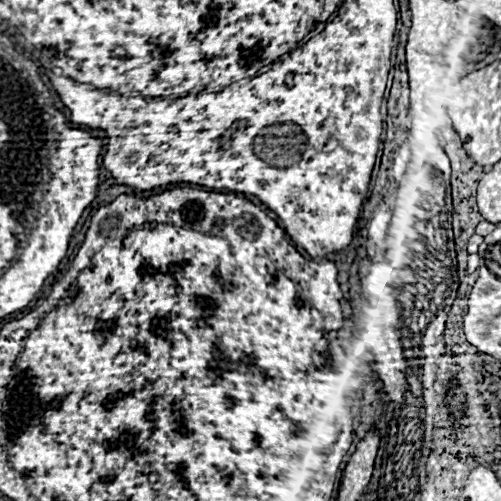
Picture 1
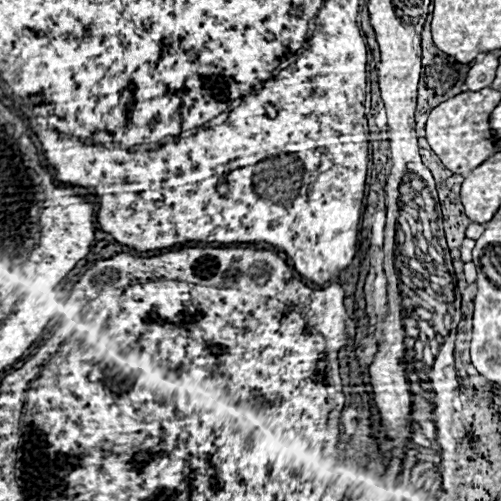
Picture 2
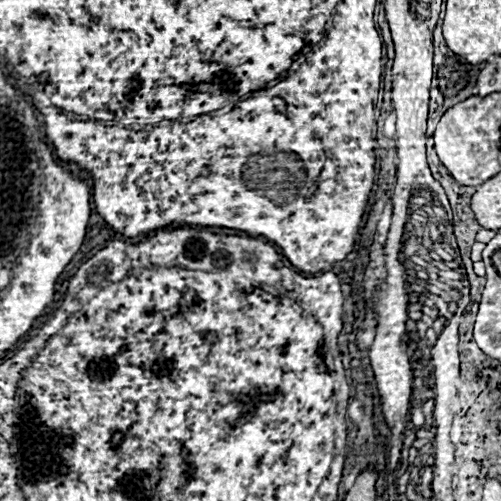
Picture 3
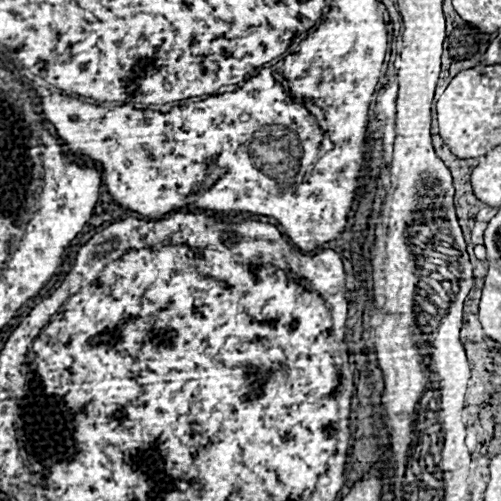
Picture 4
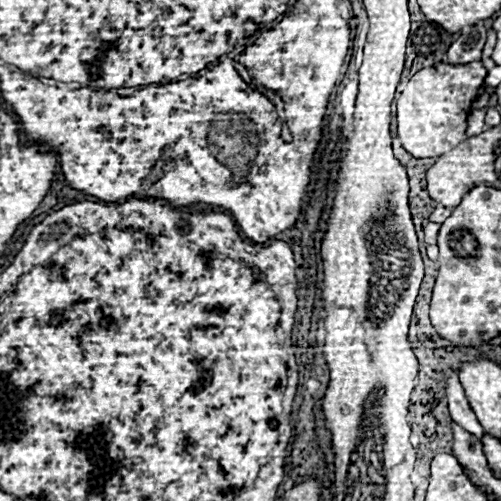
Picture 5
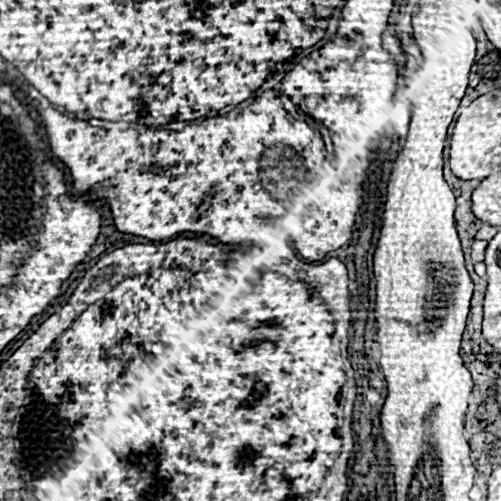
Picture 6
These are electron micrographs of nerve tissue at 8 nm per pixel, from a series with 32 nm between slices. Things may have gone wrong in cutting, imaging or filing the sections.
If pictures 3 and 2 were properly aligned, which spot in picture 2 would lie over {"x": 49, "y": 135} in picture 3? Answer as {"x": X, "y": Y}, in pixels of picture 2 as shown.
{"x": 45, "y": 161}

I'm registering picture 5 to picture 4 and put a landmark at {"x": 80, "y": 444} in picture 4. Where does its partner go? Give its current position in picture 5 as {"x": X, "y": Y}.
{"x": 24, "y": 423}

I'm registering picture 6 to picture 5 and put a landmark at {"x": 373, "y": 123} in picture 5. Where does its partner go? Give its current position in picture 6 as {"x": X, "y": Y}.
{"x": 427, "y": 146}

